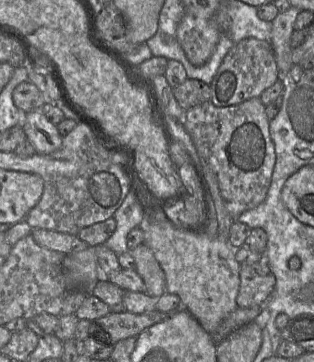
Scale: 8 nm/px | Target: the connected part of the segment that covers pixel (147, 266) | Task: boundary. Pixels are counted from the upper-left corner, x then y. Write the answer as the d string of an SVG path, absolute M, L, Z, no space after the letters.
M141 244L132 251L127 251L135 261L135 271L143 279L146 294L159 298L165 294L165 274L157 262L152 250L145 244Z

